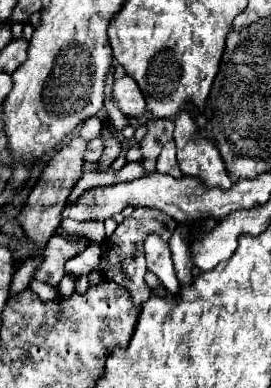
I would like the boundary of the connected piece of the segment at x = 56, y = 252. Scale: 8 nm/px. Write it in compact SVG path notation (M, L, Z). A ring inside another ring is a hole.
M78 236L76 242L72 240L48 240L46 250L44 250L44 260L38 266L38 270L34 272L36 280L48 282L48 284L58 284L64 278L64 262L72 256L76 256L78 252L82 252L82 248L86 248L82 244L86 236Z

